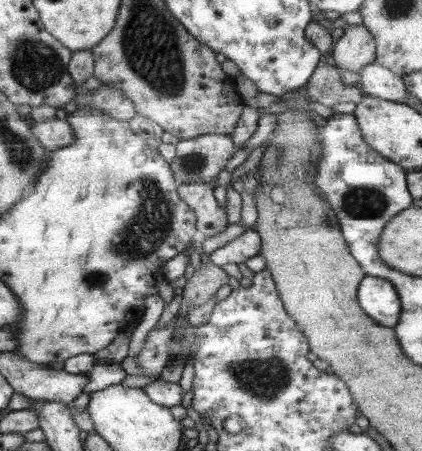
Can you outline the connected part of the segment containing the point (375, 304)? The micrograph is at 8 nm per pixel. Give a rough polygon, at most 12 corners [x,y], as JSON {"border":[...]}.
{"border":[[366,275],[361,310],[385,327],[403,312],[391,281]]}

